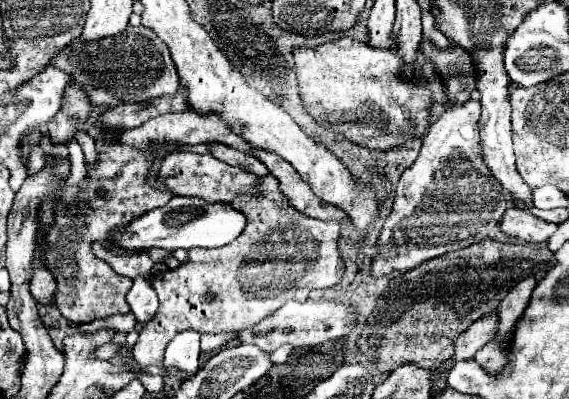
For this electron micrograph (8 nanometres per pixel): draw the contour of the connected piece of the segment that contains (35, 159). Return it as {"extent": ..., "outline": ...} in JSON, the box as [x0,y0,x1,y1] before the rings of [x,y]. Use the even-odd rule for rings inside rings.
{"extent":[28,148,44,174],"outline":[[[34,148],[34,150],[30,152],[30,168],[28,168],[28,174],[38,172],[42,166],[44,166],[44,154],[42,154],[42,148]]]}

